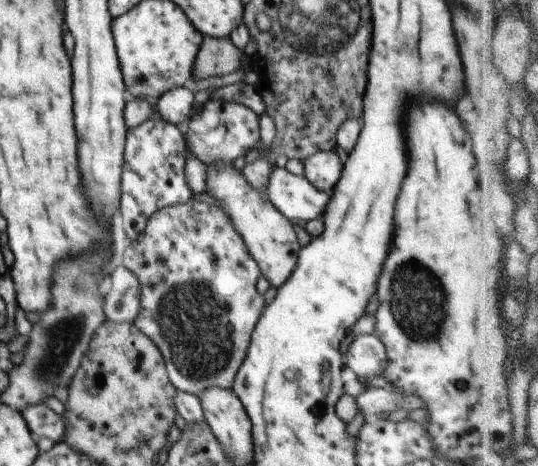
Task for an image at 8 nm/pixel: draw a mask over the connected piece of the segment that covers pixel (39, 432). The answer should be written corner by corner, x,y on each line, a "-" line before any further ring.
47,405
26,406
24,410
21,410
21,414
35,440
43,438
53,441
54,444
62,440
64,435
63,418
60,418

